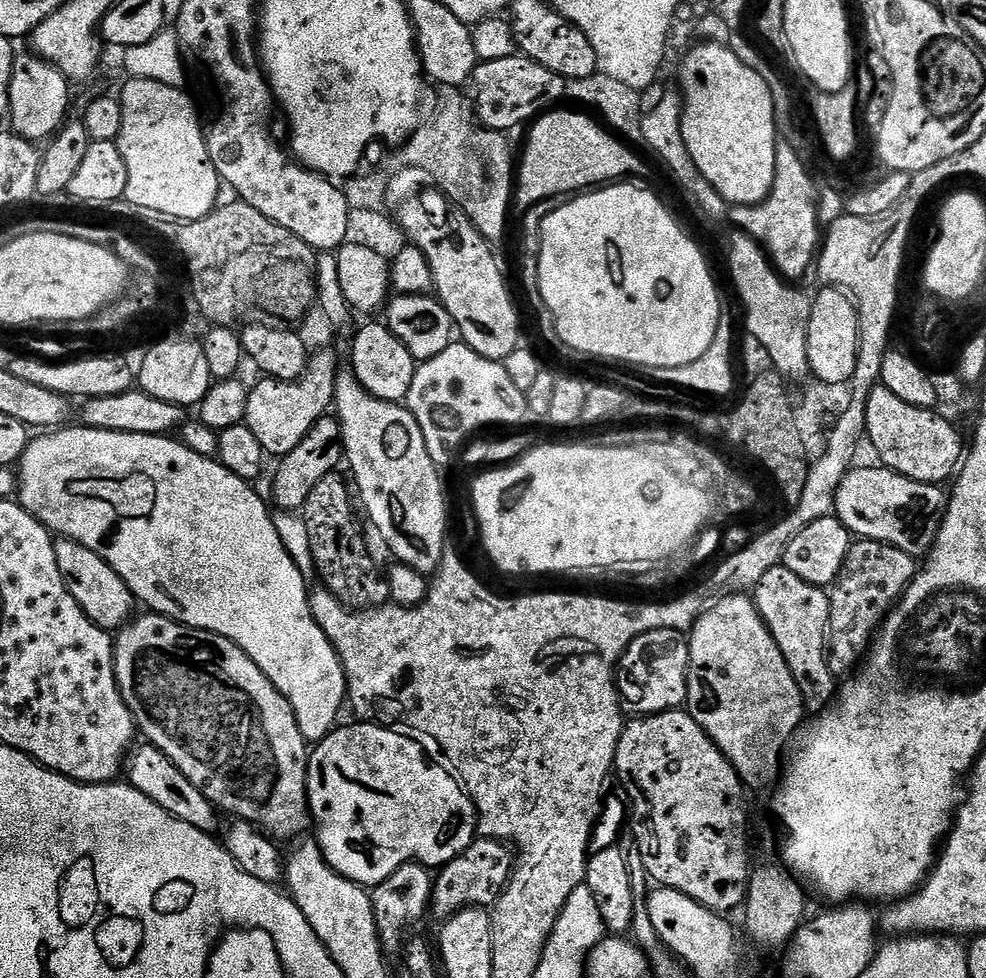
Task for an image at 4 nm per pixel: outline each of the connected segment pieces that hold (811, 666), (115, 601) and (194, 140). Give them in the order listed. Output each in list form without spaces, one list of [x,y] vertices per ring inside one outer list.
[[[783,566],[770,570],[770,574],[766,574],[754,589],[754,603],[764,625],[770,630],[774,642],[778,642],[778,650],[782,650],[807,707],[815,710],[827,709],[838,692],[838,680],[830,672],[829,653],[826,651],[829,647],[828,598],[829,593],[825,589],[815,588]]]
[[[63,538],[55,541],[58,570],[62,574],[62,582],[66,582],[66,590],[82,606],[82,610],[98,627],[112,634],[124,627],[133,619],[132,607],[137,607],[138,601],[126,586],[126,582],[113,570],[94,550],[86,550],[73,540]]]
[[[199,111],[192,116],[122,116],[120,153],[126,162],[124,200],[133,209],[145,208],[157,212],[160,218],[173,222],[201,220],[218,206],[222,181],[204,141],[205,129],[200,129]]]

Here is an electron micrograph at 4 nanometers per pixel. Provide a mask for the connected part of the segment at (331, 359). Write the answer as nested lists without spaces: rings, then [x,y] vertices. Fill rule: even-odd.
[[[324,348],[320,353],[313,355],[308,362],[308,371],[300,377],[299,380],[274,380],[271,378],[260,378],[255,385],[251,385],[246,402],[246,414],[244,415],[244,424],[254,432],[258,442],[264,448],[269,457],[283,458],[306,438],[306,434],[312,427],[318,423],[320,417],[325,415],[333,407],[336,398],[336,374],[338,365],[336,365],[336,356],[330,349]]]

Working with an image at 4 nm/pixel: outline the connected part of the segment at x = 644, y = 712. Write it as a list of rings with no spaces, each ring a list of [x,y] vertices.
[[[650,630],[630,642],[616,670],[616,686],[621,701],[640,716],[657,716],[660,712],[675,712],[685,707],[688,699],[688,641],[674,630]]]

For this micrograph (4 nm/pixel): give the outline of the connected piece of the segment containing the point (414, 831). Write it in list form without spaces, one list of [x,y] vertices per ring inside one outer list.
[[[352,722],[349,728],[340,726],[329,732],[311,749],[308,811],[314,832],[316,828],[314,839],[335,872],[358,885],[382,884],[400,866],[412,861],[429,870],[439,870],[461,856],[477,839],[476,807],[464,791],[464,785],[443,763],[428,760],[419,742],[392,726]]]

